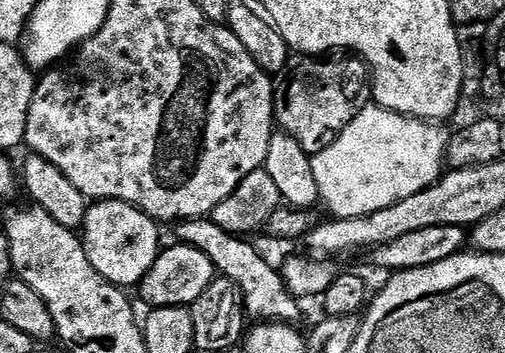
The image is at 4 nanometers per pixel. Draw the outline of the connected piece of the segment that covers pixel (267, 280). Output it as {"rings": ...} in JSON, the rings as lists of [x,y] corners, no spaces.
{"rings":[[[201,218],[199,220],[181,220],[175,225],[175,239],[182,244],[189,244],[198,250],[202,250],[202,254],[206,254],[206,258],[210,258],[210,262],[215,266],[217,273],[223,279],[234,282],[234,286],[238,286],[244,294],[244,310],[245,313],[253,321],[256,322],[279,322],[281,324],[295,325],[296,319],[300,316],[301,301],[292,295],[292,291],[286,286],[283,275],[255,248],[252,244],[247,244],[247,239],[239,236],[232,236],[226,230],[222,230],[222,226],[215,224],[210,218]]]}

